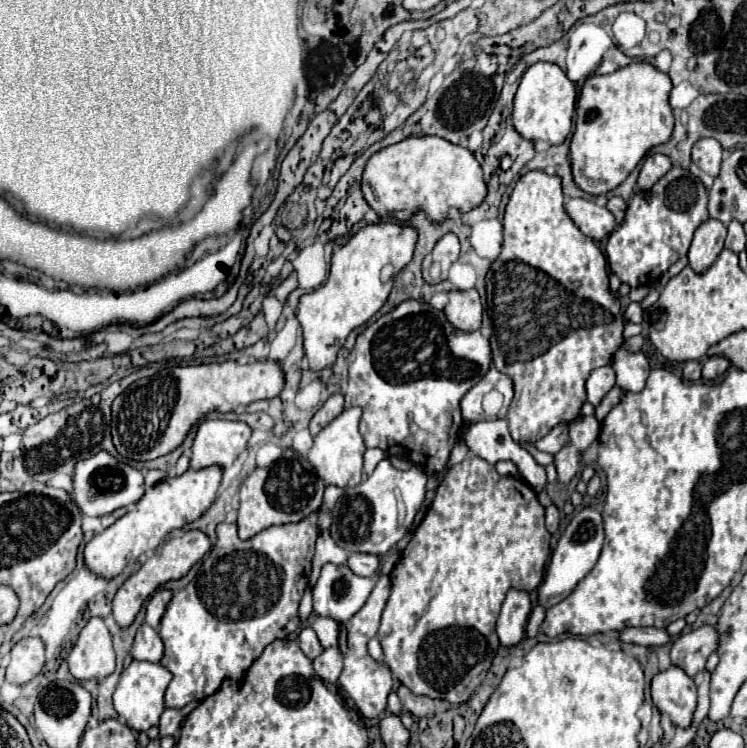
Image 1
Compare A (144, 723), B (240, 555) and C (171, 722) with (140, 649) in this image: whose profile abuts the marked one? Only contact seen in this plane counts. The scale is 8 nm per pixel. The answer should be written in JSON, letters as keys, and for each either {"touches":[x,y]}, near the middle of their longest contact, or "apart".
{"A":{"touches":[146,660]},"B":{"touches":[162,643]},"C":"apart"}

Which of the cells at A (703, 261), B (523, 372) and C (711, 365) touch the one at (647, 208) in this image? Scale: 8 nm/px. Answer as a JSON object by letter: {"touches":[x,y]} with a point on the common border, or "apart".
{"A":{"touches":[693,234]},"B":{"touches":[606,261]},"C":"apart"}

